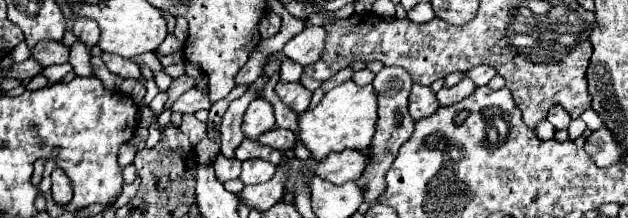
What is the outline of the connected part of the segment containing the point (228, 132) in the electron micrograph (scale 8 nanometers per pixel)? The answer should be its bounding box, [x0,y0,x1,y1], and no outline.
[220,77,266,159]

